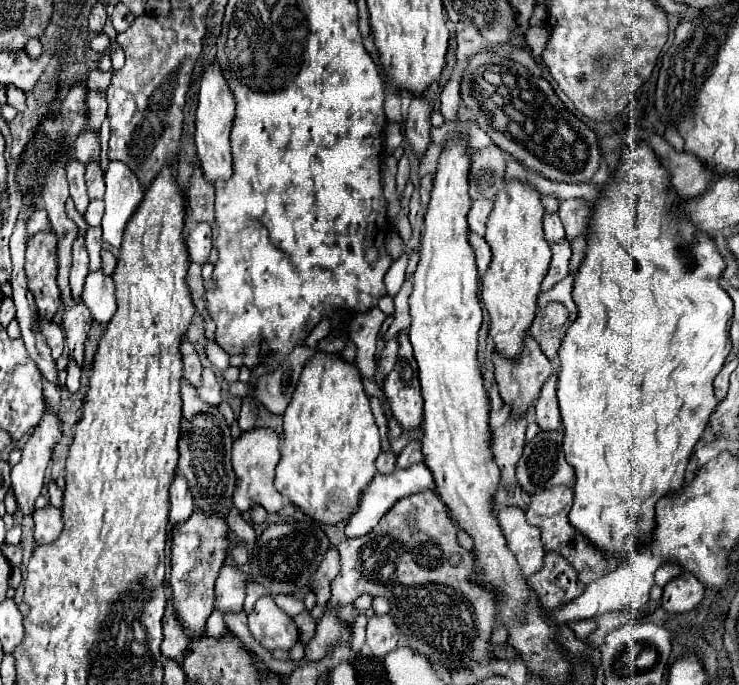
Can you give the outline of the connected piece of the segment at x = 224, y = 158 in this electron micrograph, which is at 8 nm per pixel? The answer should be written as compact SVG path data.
M211 64L205 68L205 74L201 78L199 88L199 106L197 106L197 130L195 130L195 146L197 156L203 168L203 176L207 182L215 184L217 180L229 180L233 176L233 158L231 158L231 146L229 146L229 132L233 126L235 116L235 102L233 94L225 82L225 78L219 72L217 64Z

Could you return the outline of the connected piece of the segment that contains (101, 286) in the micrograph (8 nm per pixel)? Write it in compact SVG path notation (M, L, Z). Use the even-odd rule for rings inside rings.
M95 270L85 280L85 290L81 300L91 310L91 316L99 324L107 324L115 314L115 284L111 276Z

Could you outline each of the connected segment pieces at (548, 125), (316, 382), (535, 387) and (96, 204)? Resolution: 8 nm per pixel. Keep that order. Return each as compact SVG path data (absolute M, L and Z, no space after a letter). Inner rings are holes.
M495 52L475 54L469 60L461 80L461 98L473 120L491 136L491 140L533 172L543 174L555 182L587 182L597 172L601 150L595 132L565 108L545 78L531 76L529 70L519 62L513 62Z
M315 354L305 364L291 402L283 414L281 460L277 464L275 488L315 520L337 524L357 510L361 492L375 476L375 458L379 452L381 444L377 424L357 366L345 362L339 354Z
M525 334L525 338L523 338L523 352L519 354L517 360L503 358L503 354L499 350L493 350L491 352L491 362L493 362L499 394L501 394L503 402L511 406L511 414L519 414L519 412L523 412L523 410L527 410L529 406L535 404L535 398L539 396L541 386L545 384L545 380L549 378L549 374L553 370L551 362L545 358L539 344L529 334Z
M91 200L89 208L85 212L85 220L89 226L99 226L103 218L103 202L101 200Z

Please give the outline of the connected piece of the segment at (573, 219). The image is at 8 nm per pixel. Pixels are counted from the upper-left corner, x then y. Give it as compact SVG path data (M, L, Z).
M569 198L559 204L559 218L563 222L563 228L567 232L567 240L577 238L583 234L587 226L587 214L589 214L589 204L583 198Z

